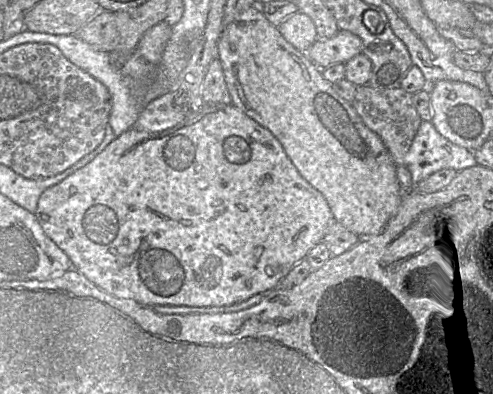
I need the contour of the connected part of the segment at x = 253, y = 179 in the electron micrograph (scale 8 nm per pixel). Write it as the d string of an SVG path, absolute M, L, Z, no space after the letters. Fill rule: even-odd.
M201 101L189 118L171 129L147 132L131 128L115 137L90 163L46 189L34 214L45 234L69 257L73 269L112 296L148 306L225 306L271 291L314 246L322 243L326 231L335 221L323 195L299 174L268 129L232 104L203 104Z

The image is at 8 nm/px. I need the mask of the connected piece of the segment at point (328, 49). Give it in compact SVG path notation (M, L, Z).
M339 30L333 37L328 39L317 39L307 50L307 57L320 69L325 69L333 64L345 64L351 58L360 54L362 51L362 41L355 34Z

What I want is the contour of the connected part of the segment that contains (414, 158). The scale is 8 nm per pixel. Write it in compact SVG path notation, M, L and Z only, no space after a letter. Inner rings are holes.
M422 120L404 157L413 185L442 169L462 169L476 165L474 152L453 144L430 121Z

